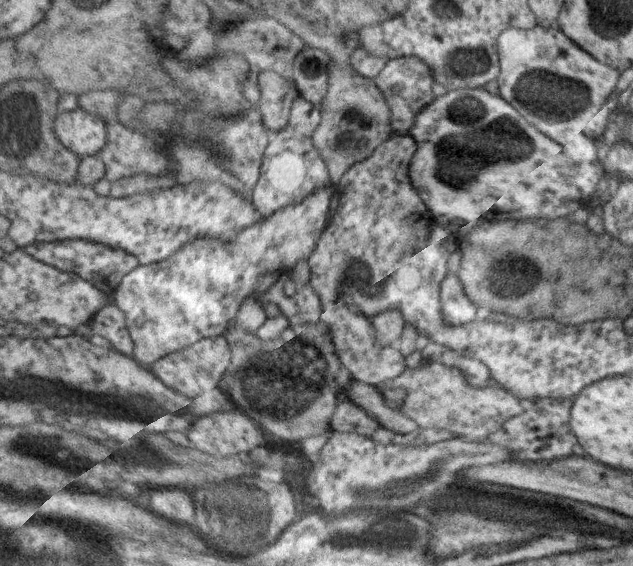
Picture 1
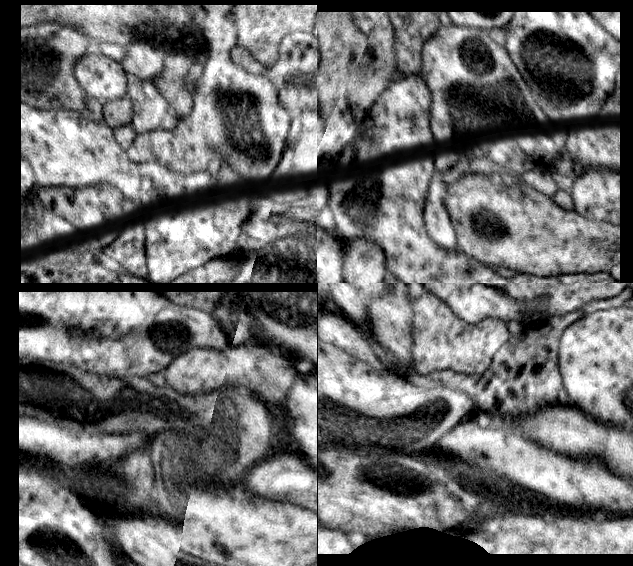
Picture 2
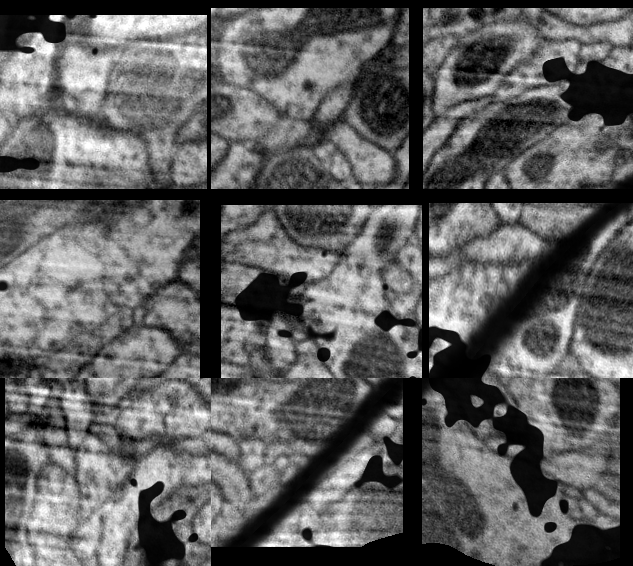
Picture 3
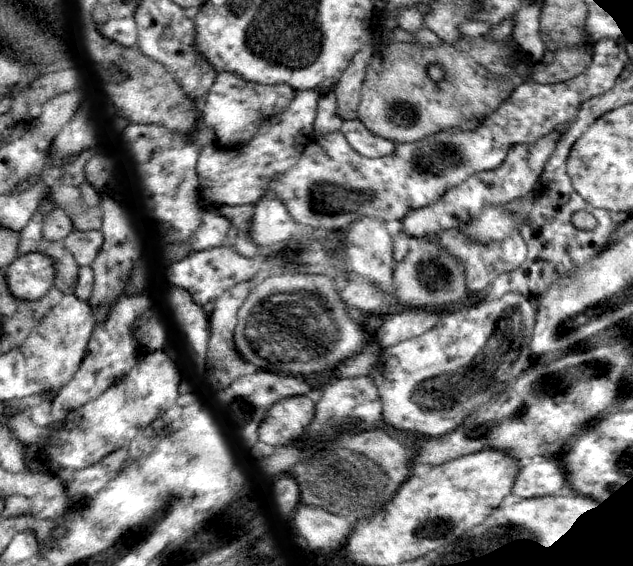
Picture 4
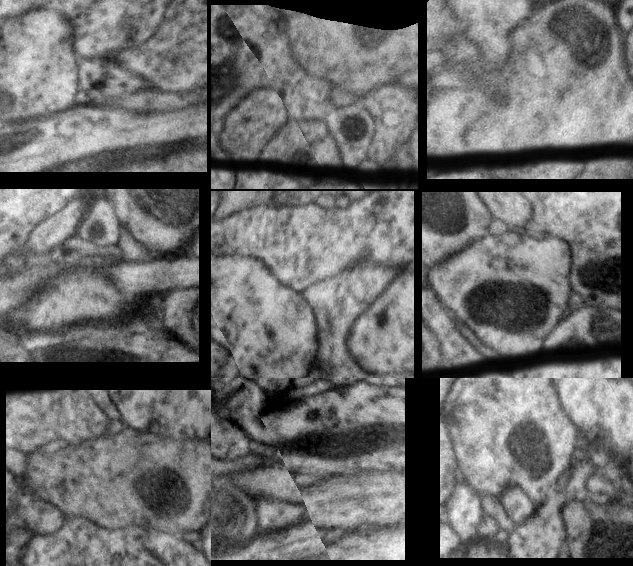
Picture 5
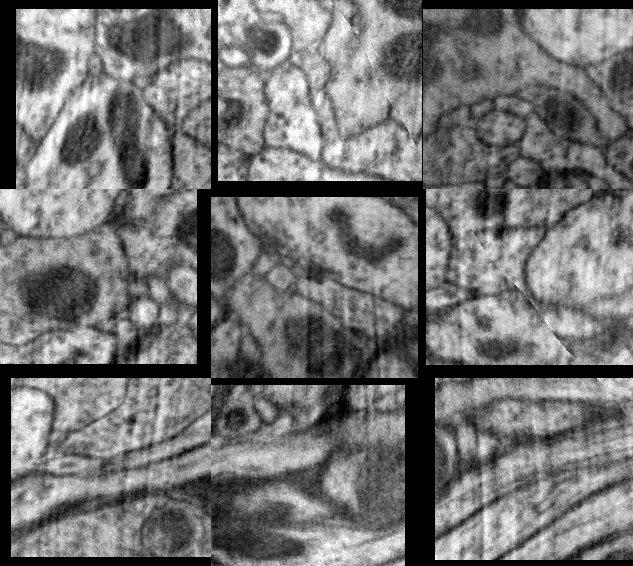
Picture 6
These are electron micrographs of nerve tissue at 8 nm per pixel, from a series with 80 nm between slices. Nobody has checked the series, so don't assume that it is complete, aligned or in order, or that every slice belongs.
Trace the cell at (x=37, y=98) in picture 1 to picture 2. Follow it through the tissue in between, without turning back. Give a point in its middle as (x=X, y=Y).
(x=38, y=67)

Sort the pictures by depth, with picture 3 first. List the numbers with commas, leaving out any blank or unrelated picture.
3, 4, 2, 1, 5, 6

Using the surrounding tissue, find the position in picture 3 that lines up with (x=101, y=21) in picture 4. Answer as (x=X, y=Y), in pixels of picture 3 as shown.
(x=477, y=435)

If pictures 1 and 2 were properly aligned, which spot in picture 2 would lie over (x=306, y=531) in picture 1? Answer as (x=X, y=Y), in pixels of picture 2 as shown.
(x=286, y=464)

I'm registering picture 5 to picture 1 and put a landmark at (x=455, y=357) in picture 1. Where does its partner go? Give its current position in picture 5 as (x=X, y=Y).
(x=455, y=553)

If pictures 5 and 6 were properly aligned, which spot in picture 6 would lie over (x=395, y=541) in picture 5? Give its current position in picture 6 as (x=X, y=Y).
(x=557, y=454)

